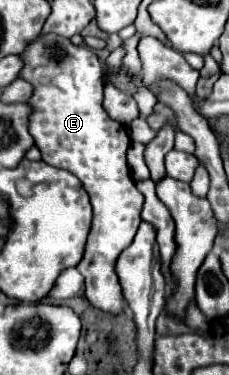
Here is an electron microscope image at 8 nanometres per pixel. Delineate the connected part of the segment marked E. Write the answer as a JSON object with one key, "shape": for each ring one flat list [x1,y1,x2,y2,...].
{"shape":[[40,34,24,48,20,60,24,66,18,78,34,86,26,102,32,108,28,130,42,152,42,160,78,176,94,208,84,256,76,266,84,276,86,298,94,308,118,314,124,308,124,296,114,264,120,252,130,246,142,222,140,210,144,204,144,196,130,178,130,168,126,164,130,136,126,126,112,120,102,106,104,70,90,48,74,46,68,38,58,34]]}

